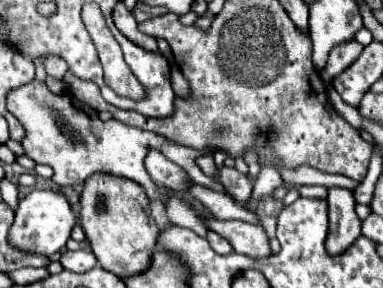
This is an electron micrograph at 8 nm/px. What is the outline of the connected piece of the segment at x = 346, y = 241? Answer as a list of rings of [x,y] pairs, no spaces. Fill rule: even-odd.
[[[340,187],[329,188],[326,201],[329,231],[325,248],[330,255],[337,255],[359,237],[361,219],[355,213],[353,191]]]

